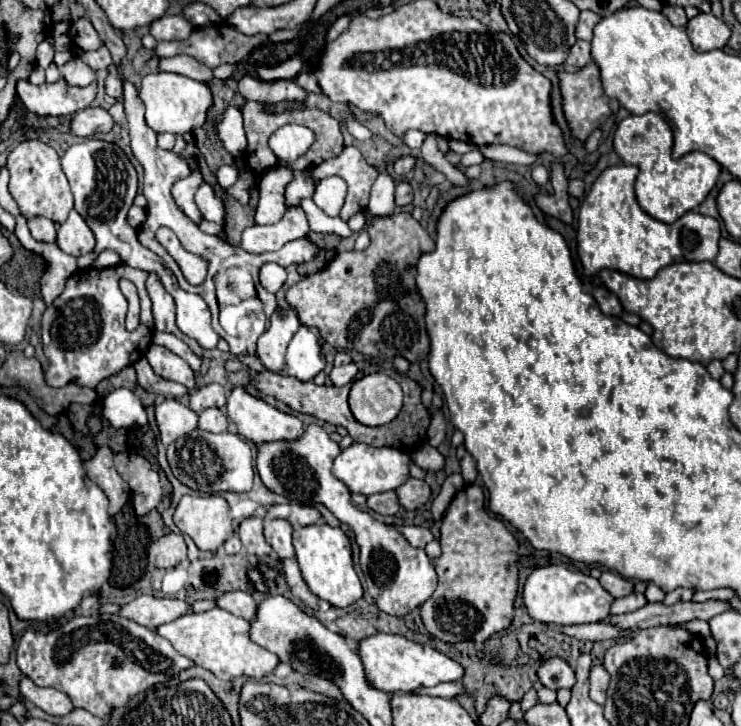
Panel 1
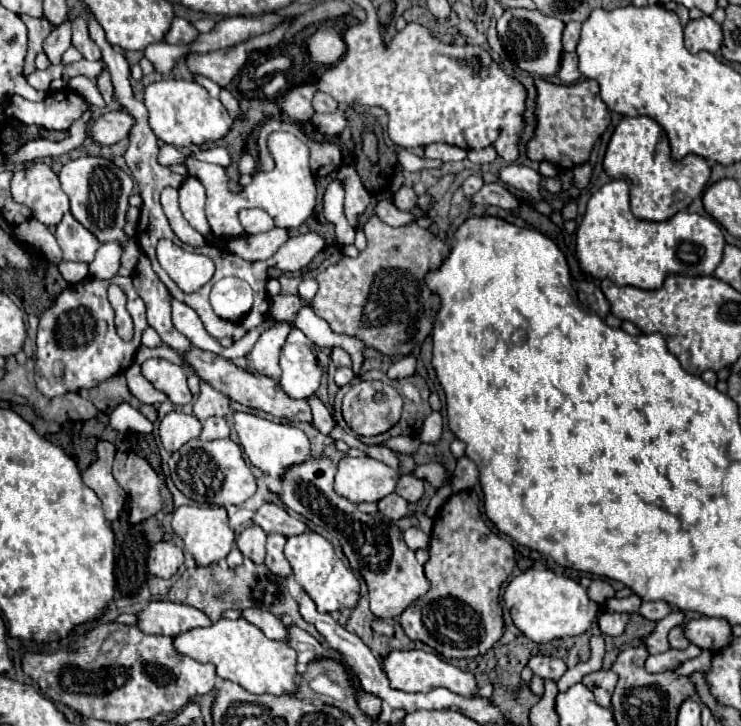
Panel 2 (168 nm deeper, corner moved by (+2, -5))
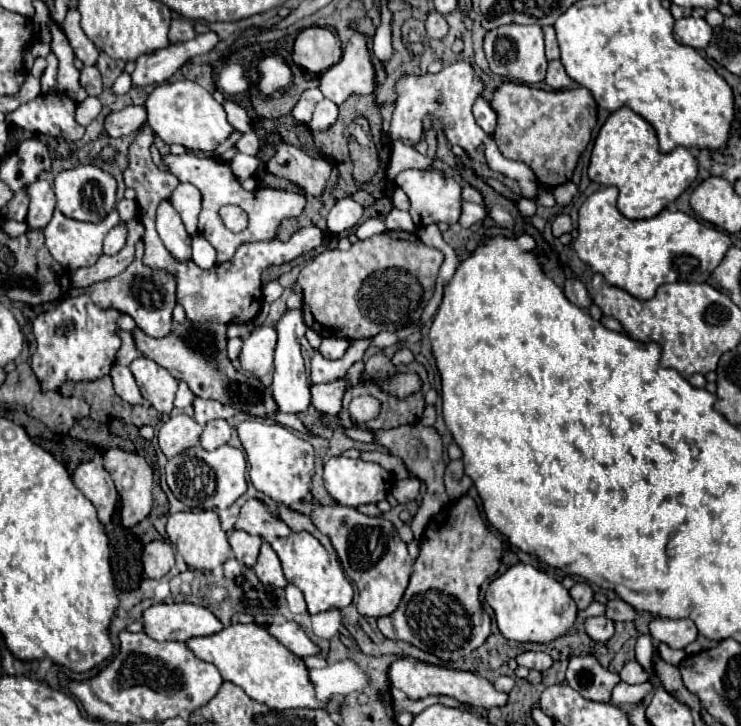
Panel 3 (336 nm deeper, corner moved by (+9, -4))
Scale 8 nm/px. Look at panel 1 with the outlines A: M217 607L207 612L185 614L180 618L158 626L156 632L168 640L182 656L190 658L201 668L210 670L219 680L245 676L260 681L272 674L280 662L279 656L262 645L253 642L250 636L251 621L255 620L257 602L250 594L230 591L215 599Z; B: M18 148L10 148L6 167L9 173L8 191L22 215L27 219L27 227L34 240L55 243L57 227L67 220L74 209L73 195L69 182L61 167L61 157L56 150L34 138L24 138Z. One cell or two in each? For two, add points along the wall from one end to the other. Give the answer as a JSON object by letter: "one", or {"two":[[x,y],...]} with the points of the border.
{"A":{"two":[[217,607],[222,607],[250,621]]},"B":{"two":[[27,219],[34,215],[44,215],[57,226]]}}

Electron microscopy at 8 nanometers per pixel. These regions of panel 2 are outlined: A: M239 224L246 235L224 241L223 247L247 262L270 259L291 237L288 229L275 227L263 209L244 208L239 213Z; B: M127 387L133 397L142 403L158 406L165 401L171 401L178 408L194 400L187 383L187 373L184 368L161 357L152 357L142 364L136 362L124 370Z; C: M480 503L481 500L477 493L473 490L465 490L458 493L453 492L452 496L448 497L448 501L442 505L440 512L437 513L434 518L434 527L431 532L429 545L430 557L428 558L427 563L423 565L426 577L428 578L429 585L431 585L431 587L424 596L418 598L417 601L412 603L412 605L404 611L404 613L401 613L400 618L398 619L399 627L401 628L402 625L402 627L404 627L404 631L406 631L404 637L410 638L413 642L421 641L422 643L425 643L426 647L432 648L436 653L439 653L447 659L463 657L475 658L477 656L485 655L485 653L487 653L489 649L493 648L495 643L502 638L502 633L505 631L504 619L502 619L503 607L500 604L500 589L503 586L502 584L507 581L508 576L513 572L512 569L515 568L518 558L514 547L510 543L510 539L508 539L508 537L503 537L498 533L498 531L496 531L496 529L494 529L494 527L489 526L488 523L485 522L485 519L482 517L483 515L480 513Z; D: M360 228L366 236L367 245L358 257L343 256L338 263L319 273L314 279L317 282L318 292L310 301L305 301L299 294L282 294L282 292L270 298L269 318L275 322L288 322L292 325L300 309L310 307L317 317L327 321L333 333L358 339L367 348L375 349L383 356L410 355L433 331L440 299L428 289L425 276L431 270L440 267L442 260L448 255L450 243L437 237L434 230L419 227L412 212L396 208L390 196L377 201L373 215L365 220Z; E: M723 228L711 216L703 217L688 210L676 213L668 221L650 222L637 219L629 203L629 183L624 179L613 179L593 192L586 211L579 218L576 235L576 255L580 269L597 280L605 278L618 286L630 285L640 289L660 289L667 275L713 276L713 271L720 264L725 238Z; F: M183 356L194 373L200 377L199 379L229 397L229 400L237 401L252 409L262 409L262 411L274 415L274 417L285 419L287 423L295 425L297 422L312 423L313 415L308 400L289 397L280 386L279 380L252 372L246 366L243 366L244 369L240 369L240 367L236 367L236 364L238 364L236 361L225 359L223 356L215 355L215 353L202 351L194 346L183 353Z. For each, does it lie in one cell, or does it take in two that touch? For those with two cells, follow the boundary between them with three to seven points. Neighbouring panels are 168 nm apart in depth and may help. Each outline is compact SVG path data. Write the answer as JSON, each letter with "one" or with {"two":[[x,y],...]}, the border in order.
{"A":{"two":[[274,226],[264,232],[246,234]]},"B":{"two":[[141,364],[141,372],[168,399]]},"C":"one","D":{"two":[[373,215],[392,226],[399,226],[414,220]]},"E":"one","F":"one"}

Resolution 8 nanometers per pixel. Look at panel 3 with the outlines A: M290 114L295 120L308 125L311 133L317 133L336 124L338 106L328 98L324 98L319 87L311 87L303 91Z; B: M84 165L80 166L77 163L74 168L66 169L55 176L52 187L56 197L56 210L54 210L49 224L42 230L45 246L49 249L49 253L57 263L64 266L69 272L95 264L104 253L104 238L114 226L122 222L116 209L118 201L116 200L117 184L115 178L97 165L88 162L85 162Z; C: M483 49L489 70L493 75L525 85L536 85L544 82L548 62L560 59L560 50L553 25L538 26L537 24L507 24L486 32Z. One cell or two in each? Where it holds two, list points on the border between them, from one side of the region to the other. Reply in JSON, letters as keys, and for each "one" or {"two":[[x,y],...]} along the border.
{"A":{"two":[[324,98],[314,107],[312,116],[307,122],[308,124]]},"B":{"two":[[115,209],[99,221],[74,219],[66,216],[58,209],[56,210]]},"C":{"two":[[542,27],[544,57],[548,61]]}}

